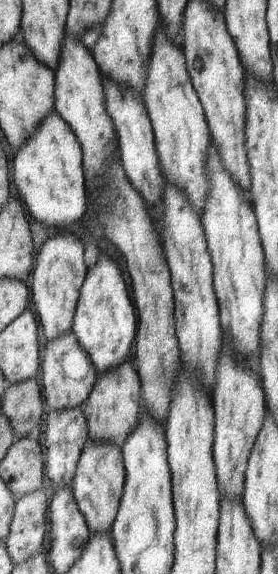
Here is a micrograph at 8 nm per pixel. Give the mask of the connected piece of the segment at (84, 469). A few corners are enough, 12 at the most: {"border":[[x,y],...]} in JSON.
{"border":[[88,443],[72,488],[93,536],[109,534],[124,497],[124,453]]}

